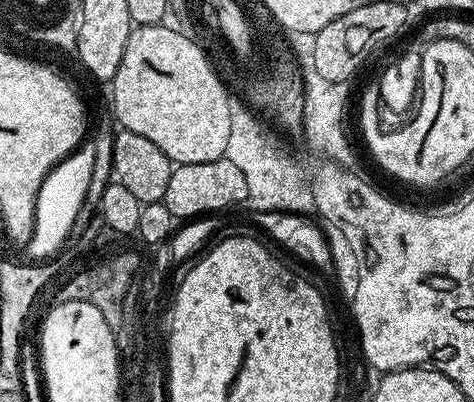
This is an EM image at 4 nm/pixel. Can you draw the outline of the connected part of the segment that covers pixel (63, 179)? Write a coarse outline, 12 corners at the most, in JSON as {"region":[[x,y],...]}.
{"region":[[94,142],[45,176],[25,245],[43,261],[70,238],[91,183]]}

